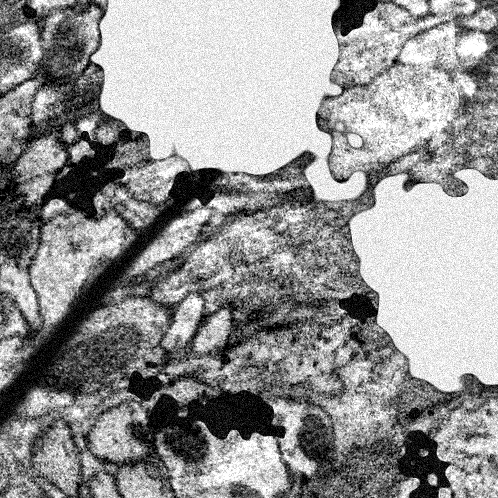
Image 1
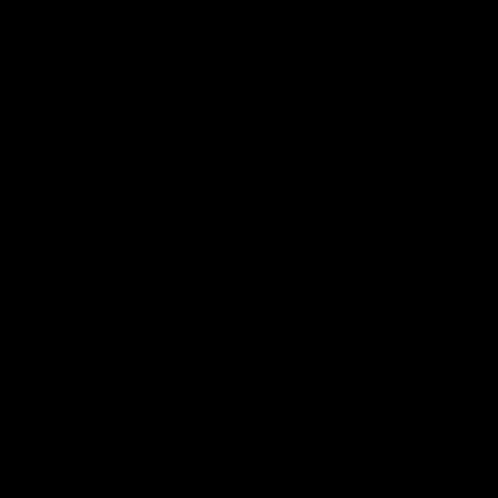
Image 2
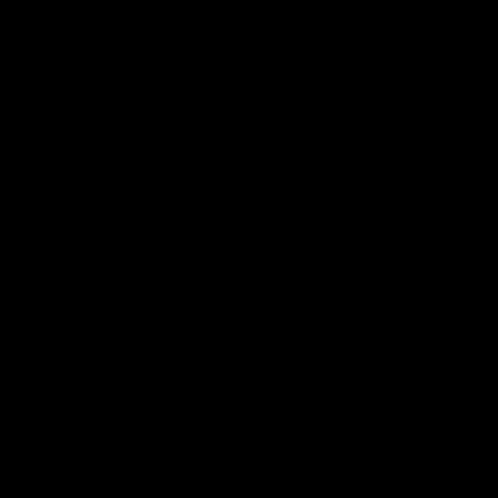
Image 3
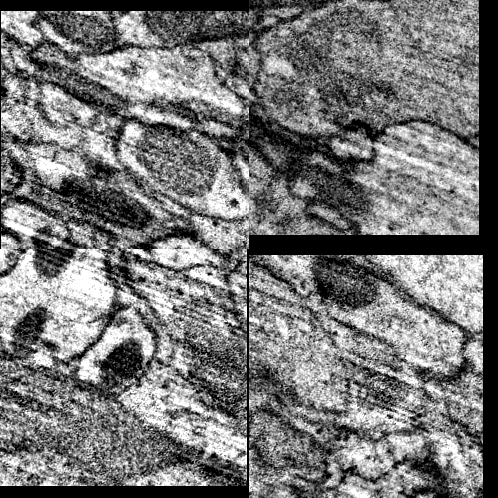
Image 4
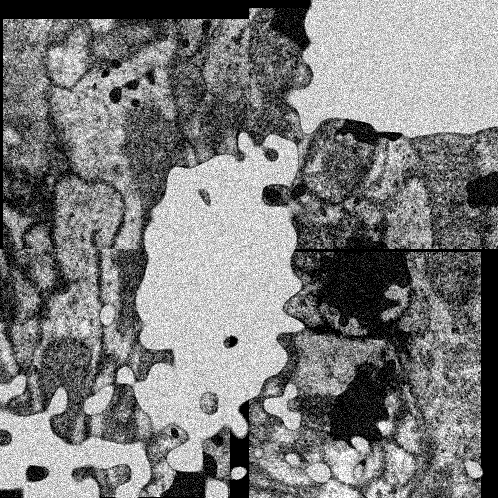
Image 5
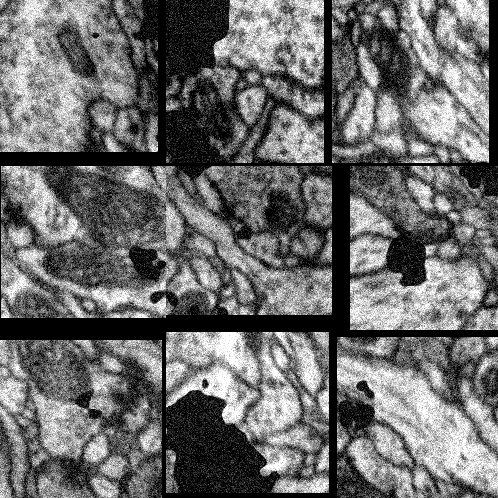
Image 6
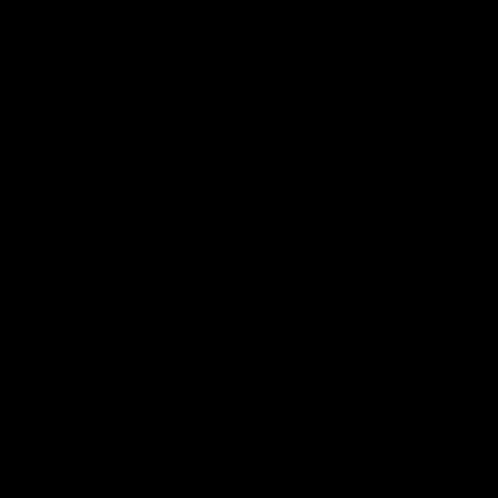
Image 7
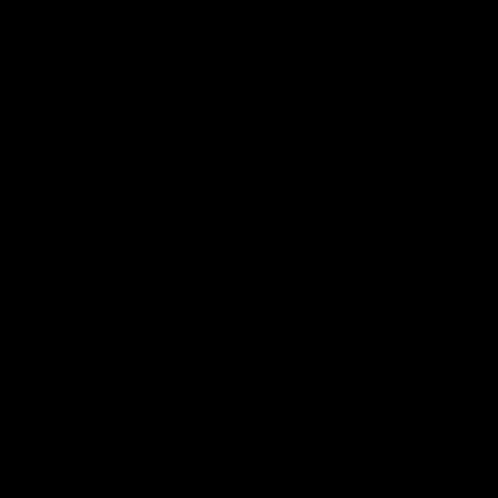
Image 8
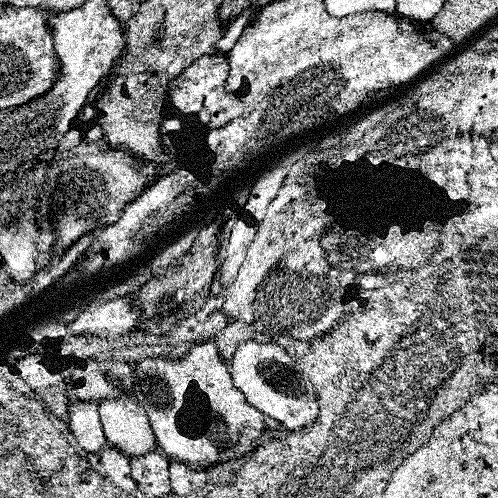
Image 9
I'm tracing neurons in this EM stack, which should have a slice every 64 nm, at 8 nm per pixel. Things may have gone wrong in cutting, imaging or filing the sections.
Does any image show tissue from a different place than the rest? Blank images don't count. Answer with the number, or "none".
6

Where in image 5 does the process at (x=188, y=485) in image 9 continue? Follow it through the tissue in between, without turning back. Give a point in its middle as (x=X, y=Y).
(x=407, y=434)

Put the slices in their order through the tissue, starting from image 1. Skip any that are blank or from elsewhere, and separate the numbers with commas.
1, 4, 9, 5

